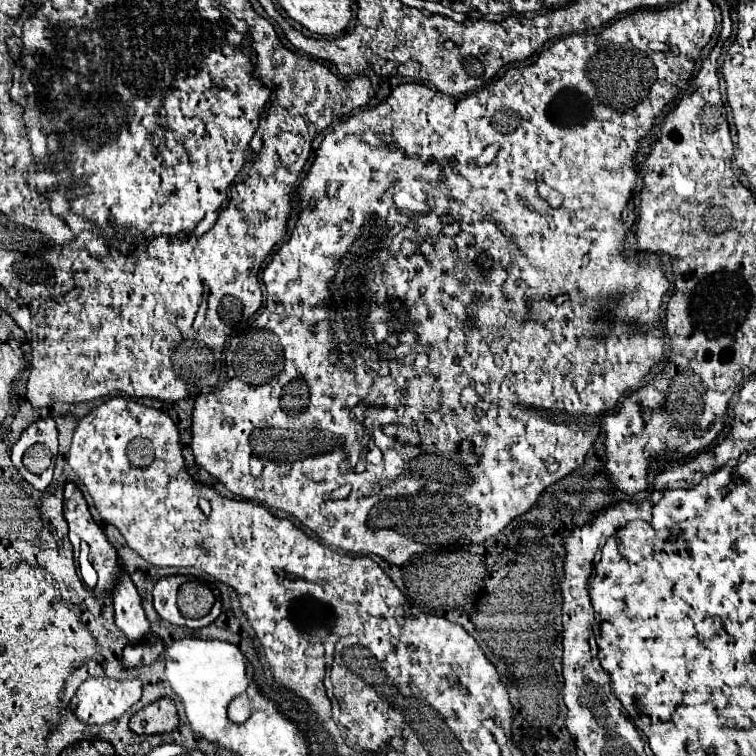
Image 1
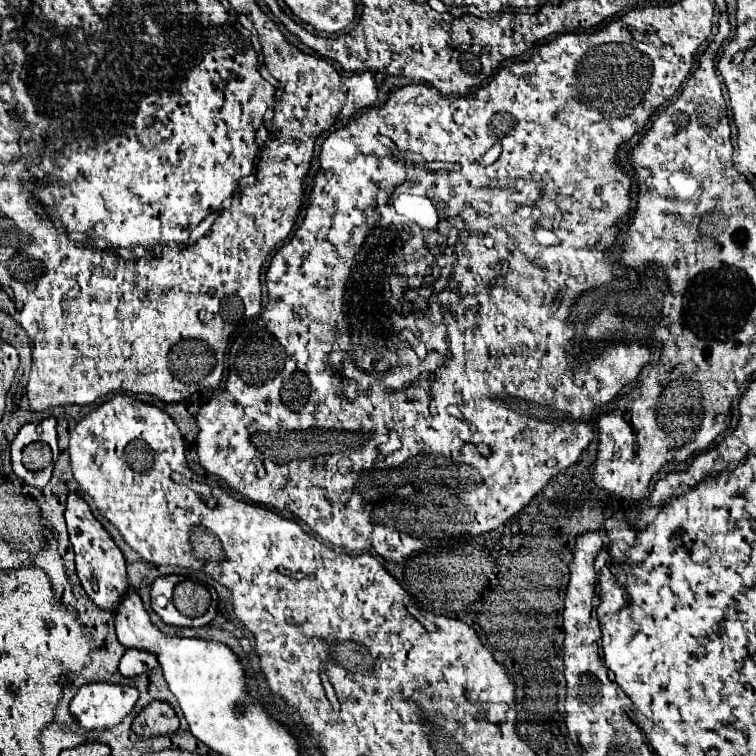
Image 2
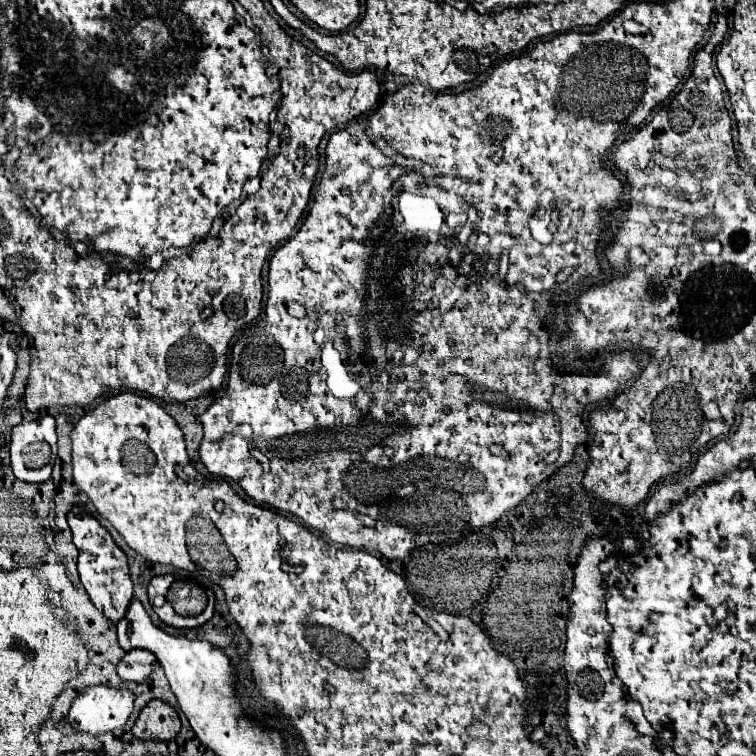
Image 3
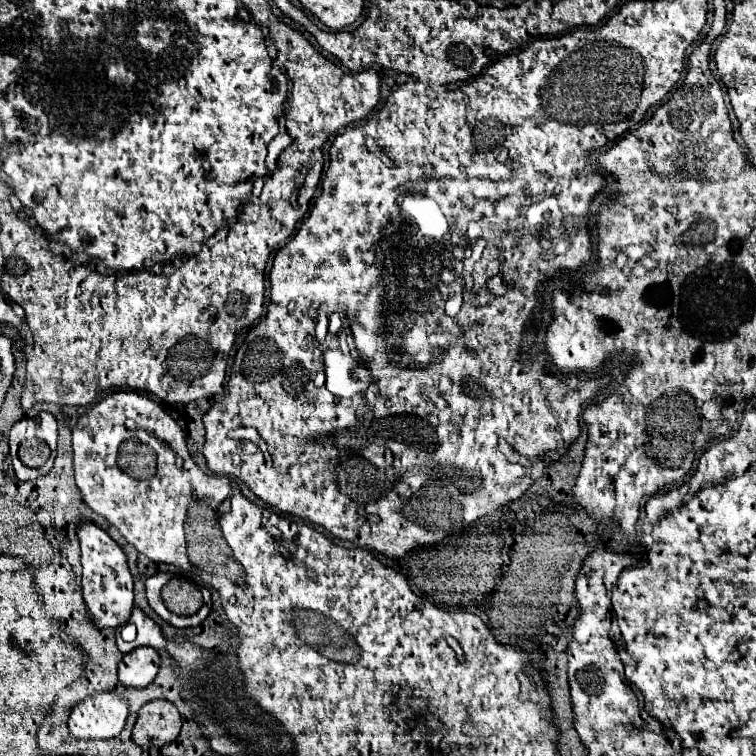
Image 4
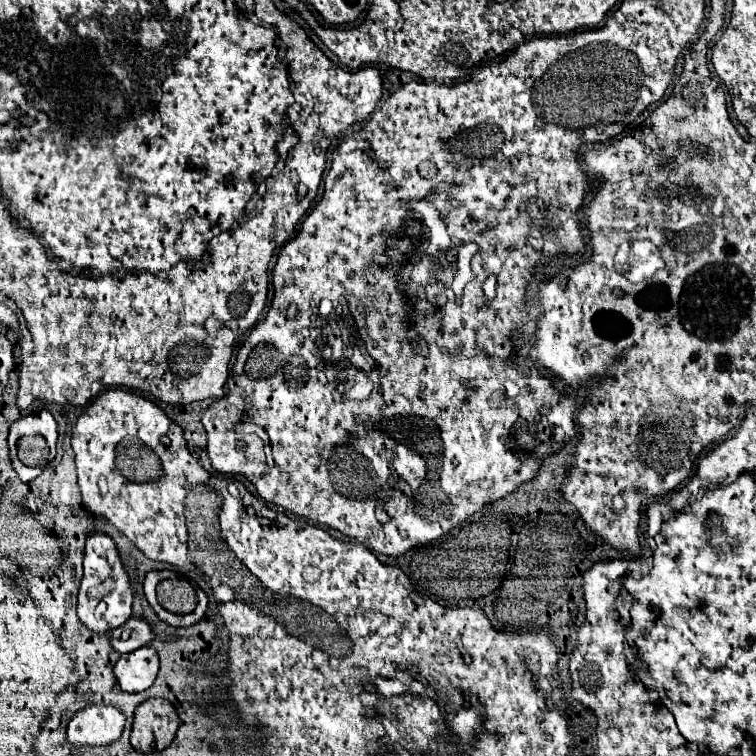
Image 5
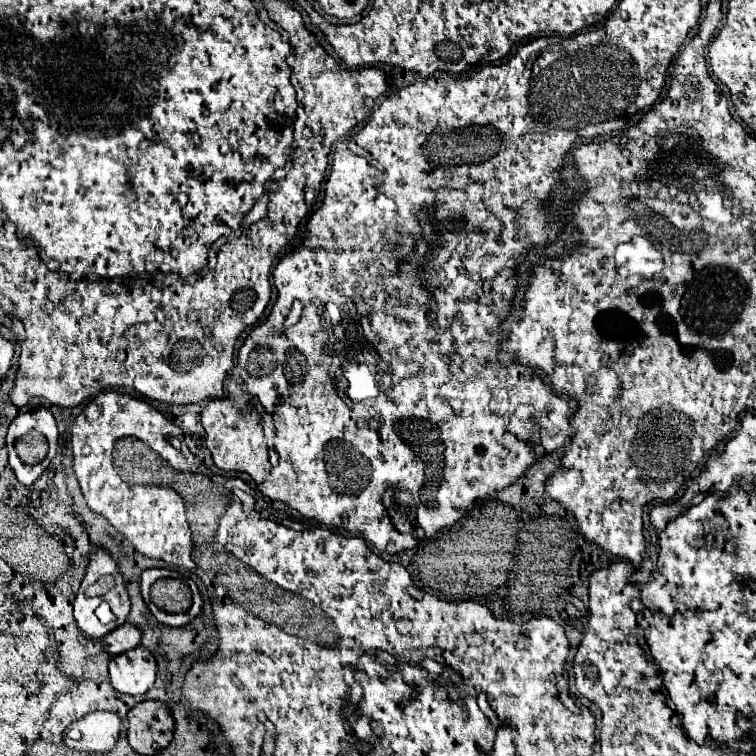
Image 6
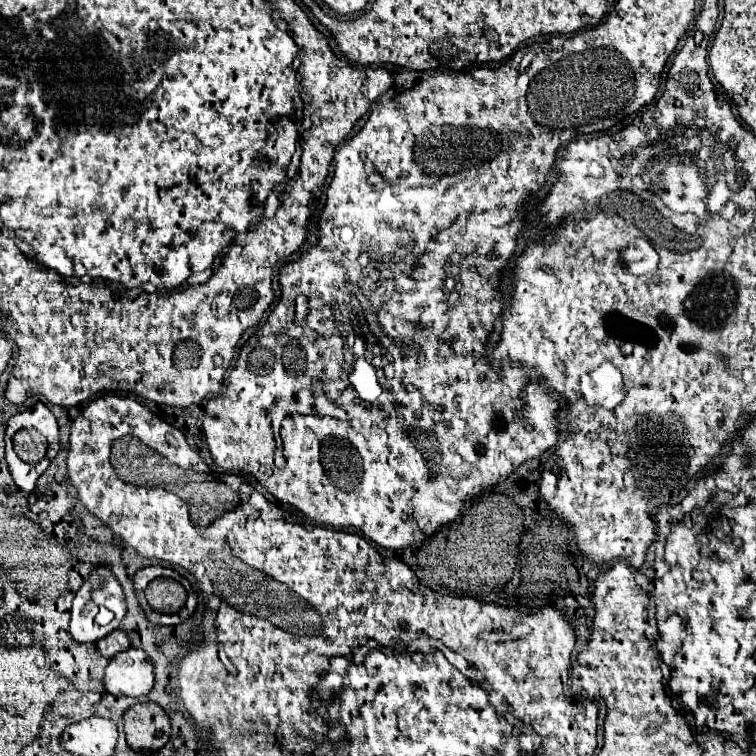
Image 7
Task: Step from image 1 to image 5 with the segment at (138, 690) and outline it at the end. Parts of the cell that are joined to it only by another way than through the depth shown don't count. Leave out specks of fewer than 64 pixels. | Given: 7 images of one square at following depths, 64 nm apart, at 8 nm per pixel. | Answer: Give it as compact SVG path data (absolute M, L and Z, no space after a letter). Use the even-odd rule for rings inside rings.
M90 704L68 722L68 740L72 744L92 744L102 746L118 740L124 730L124 714L118 706Z

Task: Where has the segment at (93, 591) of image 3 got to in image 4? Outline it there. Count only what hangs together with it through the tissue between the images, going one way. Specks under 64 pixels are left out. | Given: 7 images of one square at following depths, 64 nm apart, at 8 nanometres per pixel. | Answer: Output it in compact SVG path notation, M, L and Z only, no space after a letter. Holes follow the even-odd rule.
M80 520L76 528L80 550L82 550L82 588L84 588L84 600L92 614L92 622L98 628L116 628L128 622L130 612L134 608L134 594L132 594L132 574L126 564L126 554L122 548L96 524Z

